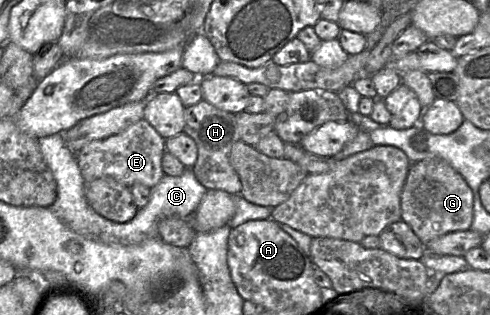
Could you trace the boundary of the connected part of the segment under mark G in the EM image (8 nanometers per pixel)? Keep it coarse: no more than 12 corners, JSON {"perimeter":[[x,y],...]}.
{"perimeter":[[445,160],[412,163],[401,220],[427,245],[469,230],[473,191]]}

